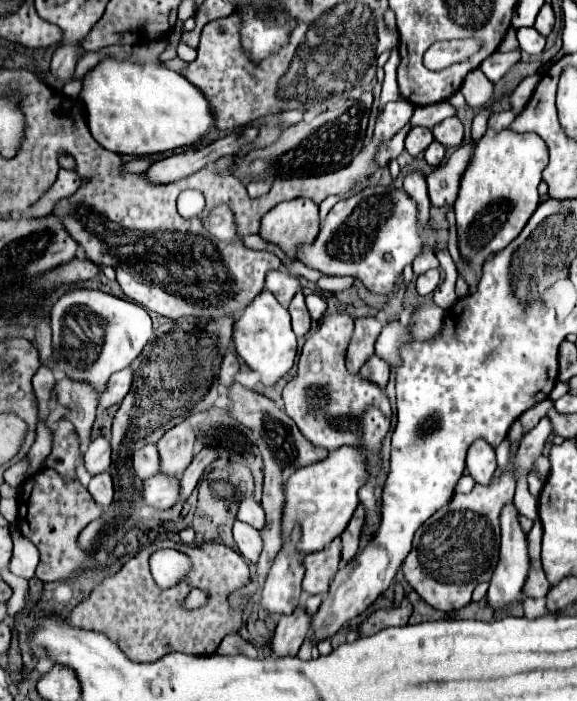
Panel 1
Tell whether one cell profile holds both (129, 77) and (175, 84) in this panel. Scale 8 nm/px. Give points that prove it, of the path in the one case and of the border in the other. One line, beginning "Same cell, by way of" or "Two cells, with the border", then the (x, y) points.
Same cell, by way of (150, 88)

